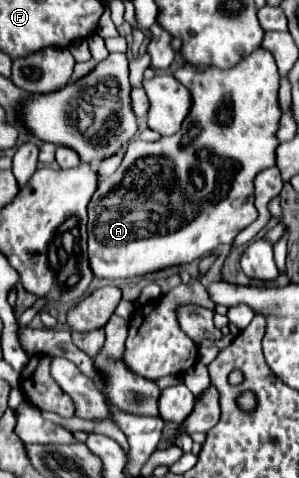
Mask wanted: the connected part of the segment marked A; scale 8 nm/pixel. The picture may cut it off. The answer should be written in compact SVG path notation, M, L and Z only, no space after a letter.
M257 48L255 52L251 52L243 62L239 62L237 66L229 68L229 70L219 70L219 68L207 68L203 72L197 72L191 66L183 66L173 74L183 86L187 86L191 90L193 96L193 106L191 106L191 114L185 118L181 130L173 136L161 138L157 142L143 142L143 140L133 140L129 142L127 154L121 162L121 166L99 184L95 196L89 202L89 266L91 272L97 278L131 278L131 276L141 276L147 272L155 272L167 266L181 266L187 262L193 262L197 258L203 258L207 254L211 254L213 250L217 250L217 246L221 244L231 244L233 238L247 228L251 222L255 222L257 218L257 210L255 210L255 190L253 190L253 178L257 172L269 168L275 164L275 148L277 148L277 138L275 132L279 128L279 104L277 104L277 90L279 90L279 70L277 64L273 60L273 54L265 48Z

